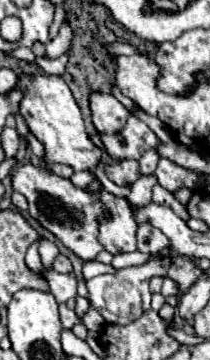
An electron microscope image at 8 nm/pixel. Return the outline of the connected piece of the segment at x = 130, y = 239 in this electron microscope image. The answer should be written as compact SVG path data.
M94 181L88 189L90 191L100 191L102 193L102 203L112 213L110 219L100 223L100 237L98 239L104 245L104 249L110 251L112 255L124 253L124 251L138 251L138 247L136 247L136 229L138 229L138 225L132 217L128 201L118 199L114 195L102 191L98 181Z

